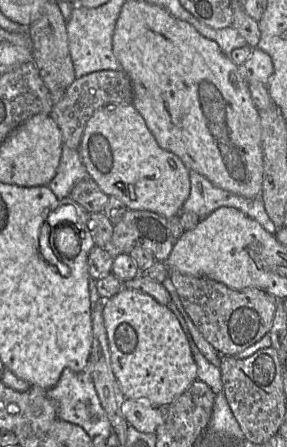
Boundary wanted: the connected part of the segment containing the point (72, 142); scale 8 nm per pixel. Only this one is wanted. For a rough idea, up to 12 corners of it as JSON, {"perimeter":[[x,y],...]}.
{"perimeter":[[123,70],[75,79],[49,115],[79,150],[85,126],[107,105],[132,105]]}

